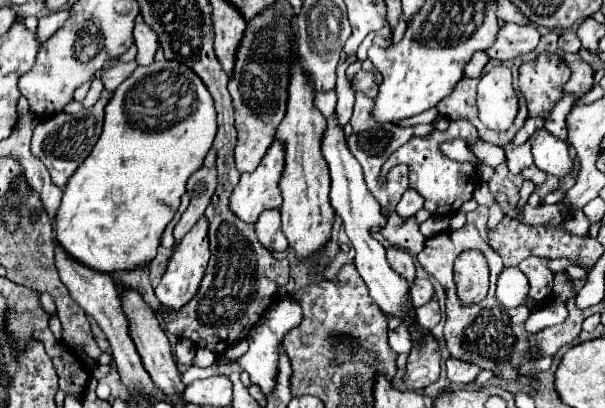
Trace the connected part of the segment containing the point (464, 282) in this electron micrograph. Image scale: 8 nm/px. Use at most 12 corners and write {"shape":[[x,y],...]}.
{"shape":[[479,250],[459,254],[459,300],[487,296],[489,266]]}

